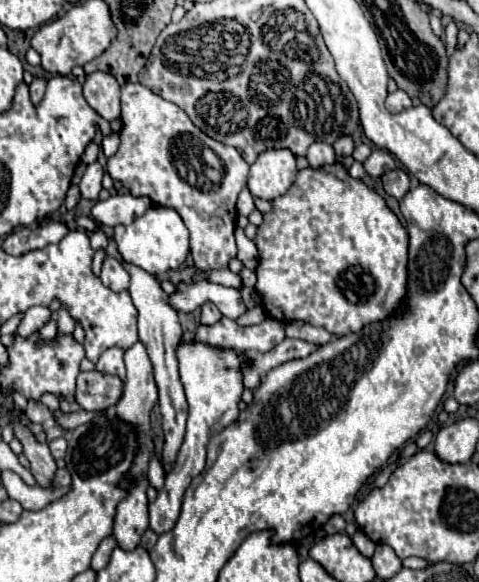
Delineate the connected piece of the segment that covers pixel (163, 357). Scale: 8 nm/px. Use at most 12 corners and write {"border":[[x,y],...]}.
{"border":[[123,262],[159,388],[163,468],[185,438],[181,330],[157,278]]}

